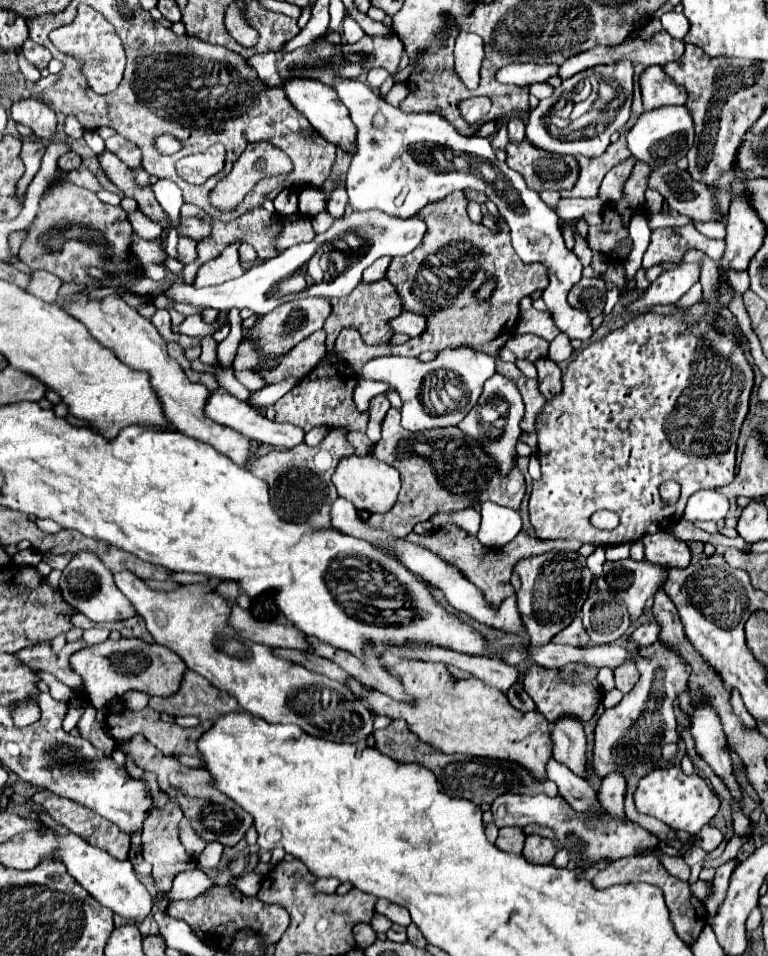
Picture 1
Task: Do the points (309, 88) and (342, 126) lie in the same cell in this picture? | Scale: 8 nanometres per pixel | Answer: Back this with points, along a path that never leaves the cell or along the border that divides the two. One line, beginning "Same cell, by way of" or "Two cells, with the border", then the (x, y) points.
Same cell, by way of (321, 108)

